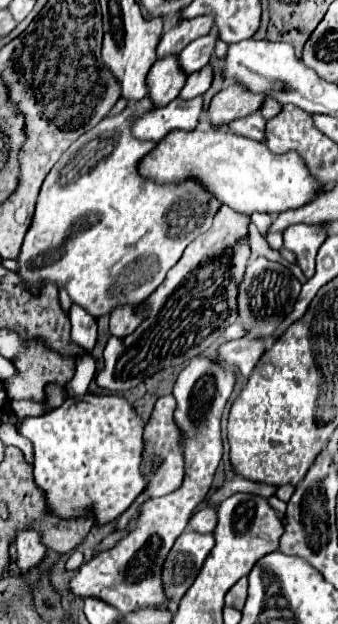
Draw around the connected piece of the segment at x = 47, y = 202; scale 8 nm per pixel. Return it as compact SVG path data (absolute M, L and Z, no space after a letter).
M145 96L129 104L123 112L107 116L95 128L79 136L47 174L37 200L33 224L17 260L21 266L19 276L25 278L29 292L39 292L41 284L51 280L57 286L65 286L71 302L83 306L91 316L107 316L119 304L137 304L149 298L149 294L153 294L153 290L165 280L165 274L179 262L183 250L199 234L211 228L221 202L217 202L213 194L207 194L205 186L193 182L193 178L187 178L181 184L157 184L139 174L139 162L157 146L157 142L145 142L129 134L129 122L133 122L129 110L145 114L145 110L153 108L153 102Z

